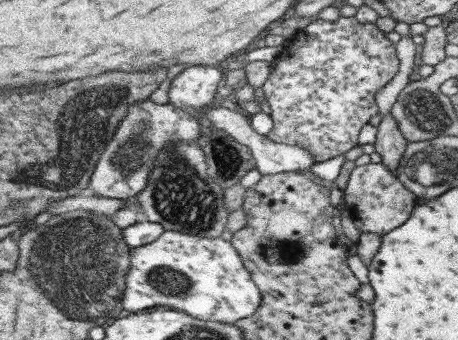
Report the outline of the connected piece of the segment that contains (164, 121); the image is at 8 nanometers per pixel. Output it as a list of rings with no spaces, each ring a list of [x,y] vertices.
[[[150,99],[131,105],[125,119],[119,123],[115,137],[108,142],[102,160],[93,171],[90,189],[101,196],[113,199],[135,198],[149,185],[149,176],[155,168],[156,156],[165,144],[177,144],[179,140],[195,142],[204,135],[204,125],[191,113],[171,105],[157,104]]]

